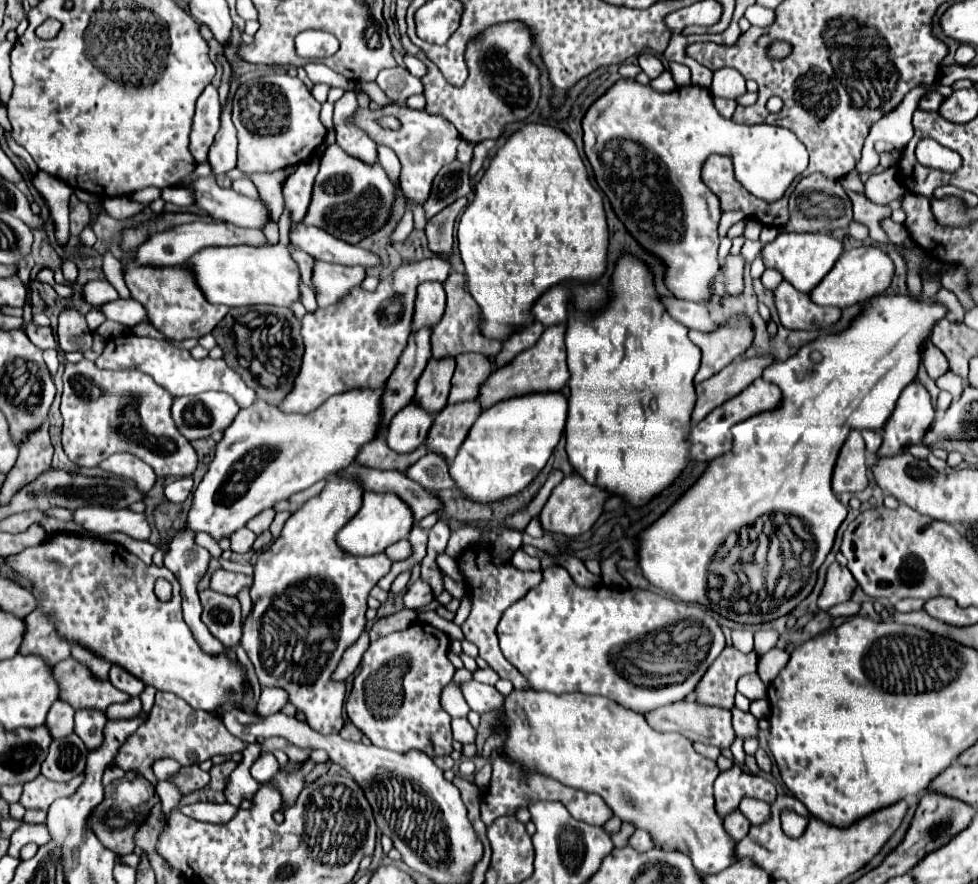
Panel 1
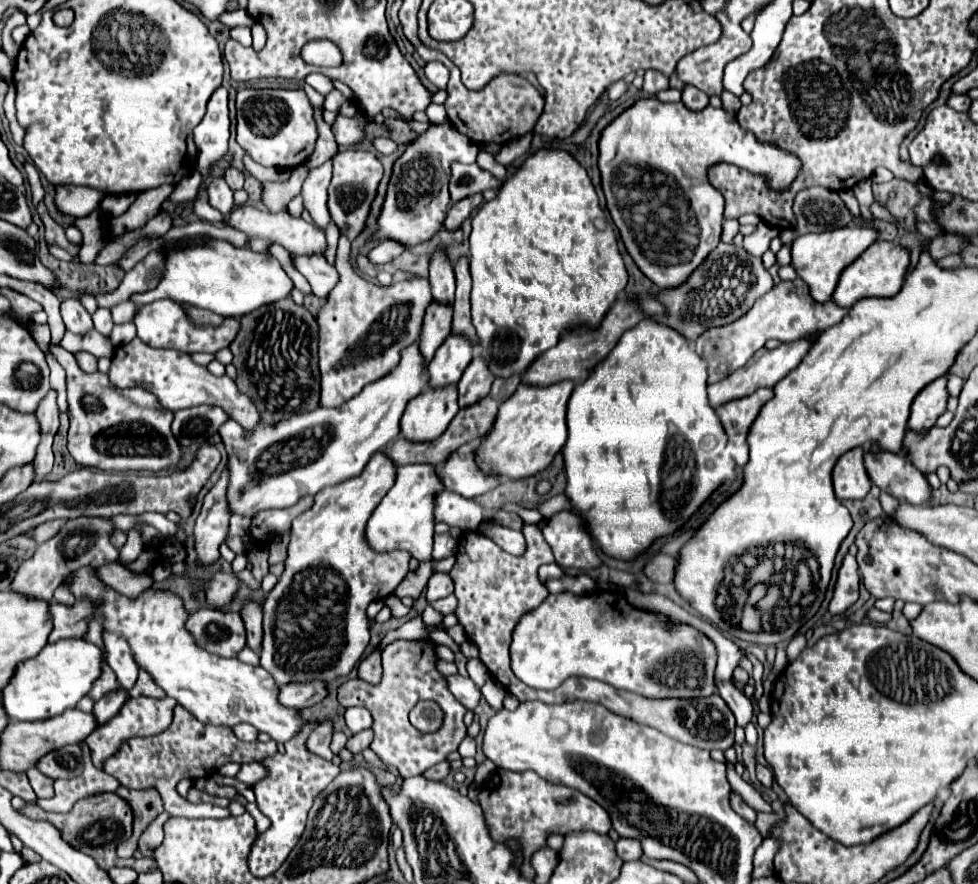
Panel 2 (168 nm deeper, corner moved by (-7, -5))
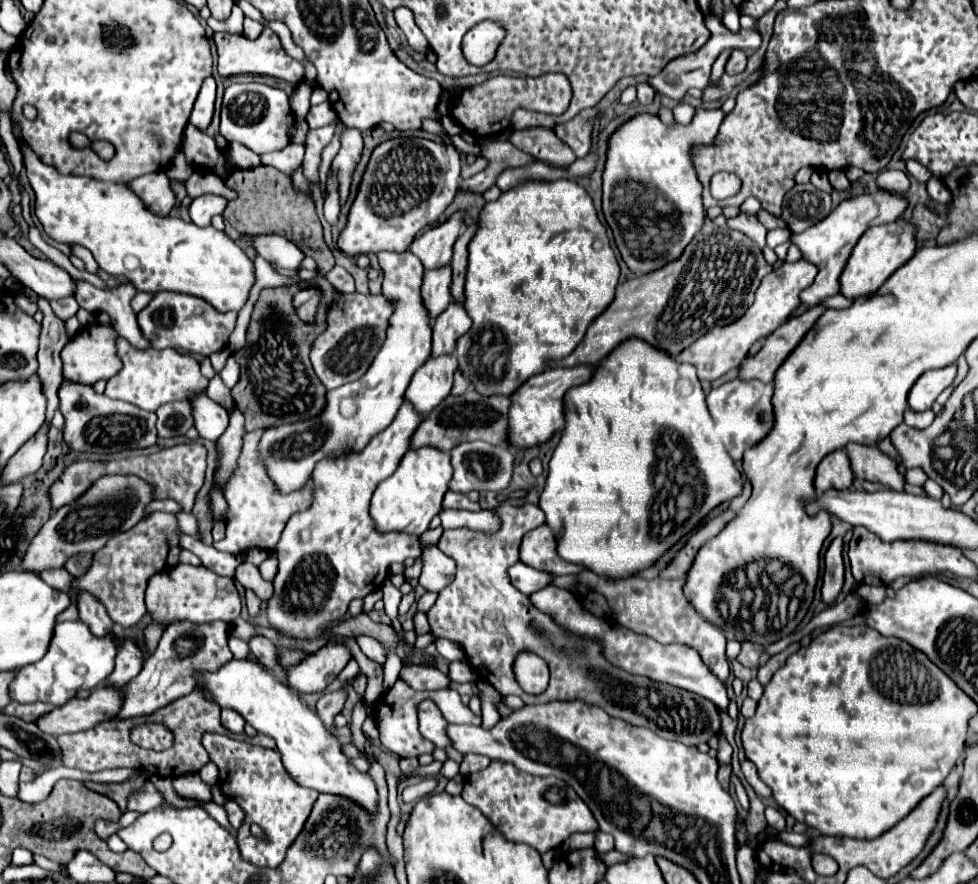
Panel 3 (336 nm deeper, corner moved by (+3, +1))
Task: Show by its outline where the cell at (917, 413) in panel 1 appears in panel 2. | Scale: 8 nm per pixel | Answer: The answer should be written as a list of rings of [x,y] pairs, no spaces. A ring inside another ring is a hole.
[[[948,376],[936,378],[930,382],[916,398],[912,404],[912,414],[908,420],[908,428],[916,432],[928,432],[934,424],[936,418],[946,412],[946,402],[948,402]]]

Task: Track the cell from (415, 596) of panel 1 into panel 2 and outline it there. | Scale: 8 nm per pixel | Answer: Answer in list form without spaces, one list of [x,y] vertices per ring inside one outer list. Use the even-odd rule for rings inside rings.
[[[432,574],[430,580],[428,580],[428,586],[426,586],[426,596],[428,596],[428,602],[434,602],[434,600],[440,600],[440,598],[446,598],[454,592],[454,582],[448,574]]]

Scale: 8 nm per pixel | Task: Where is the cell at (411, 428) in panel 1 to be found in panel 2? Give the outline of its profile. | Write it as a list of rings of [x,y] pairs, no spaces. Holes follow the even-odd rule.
[[[426,386],[412,398],[402,416],[402,436],[414,442],[430,442],[440,436],[458,412],[458,390]]]

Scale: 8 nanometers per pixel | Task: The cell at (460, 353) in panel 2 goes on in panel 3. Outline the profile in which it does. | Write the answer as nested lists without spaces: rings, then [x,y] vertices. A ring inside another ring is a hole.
[[[452,302],[448,310],[444,310],[432,326],[432,358],[454,354],[456,350],[456,340],[468,332],[472,326],[466,310],[462,304]]]

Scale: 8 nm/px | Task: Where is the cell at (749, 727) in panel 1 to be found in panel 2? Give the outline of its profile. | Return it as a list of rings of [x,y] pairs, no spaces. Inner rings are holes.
[[[732,680],[718,682],[718,694],[724,698],[724,702],[734,712],[736,724],[746,726],[750,722],[750,718],[752,718],[752,702],[732,684]]]

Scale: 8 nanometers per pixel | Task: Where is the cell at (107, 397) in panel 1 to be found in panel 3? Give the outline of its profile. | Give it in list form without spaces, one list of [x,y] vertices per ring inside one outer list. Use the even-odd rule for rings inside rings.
[[[62,380],[58,390],[60,412],[64,414],[64,442],[76,452],[96,452],[96,454],[114,454],[122,450],[150,448],[156,444],[156,414],[142,410],[124,400],[110,400],[94,392],[92,386],[82,386],[78,382]],[[128,414],[134,418],[120,418]]]

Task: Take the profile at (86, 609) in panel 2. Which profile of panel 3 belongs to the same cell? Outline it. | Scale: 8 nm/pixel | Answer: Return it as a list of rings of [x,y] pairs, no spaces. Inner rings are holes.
[[[154,512],[146,520],[138,522],[132,530],[124,534],[116,534],[116,538],[108,540],[108,546],[104,550],[98,550],[92,558],[92,564],[88,572],[76,580],[70,582],[70,606],[60,612],[58,622],[64,620],[78,620],[78,600],[76,596],[80,592],[88,592],[100,602],[104,602],[108,616],[120,626],[128,628],[134,626],[144,614],[146,614],[146,604],[144,604],[144,590],[148,584],[148,578],[160,570],[172,568],[178,564],[178,554],[180,554],[180,544],[178,544],[178,524],[174,514],[164,514],[164,512]]]

